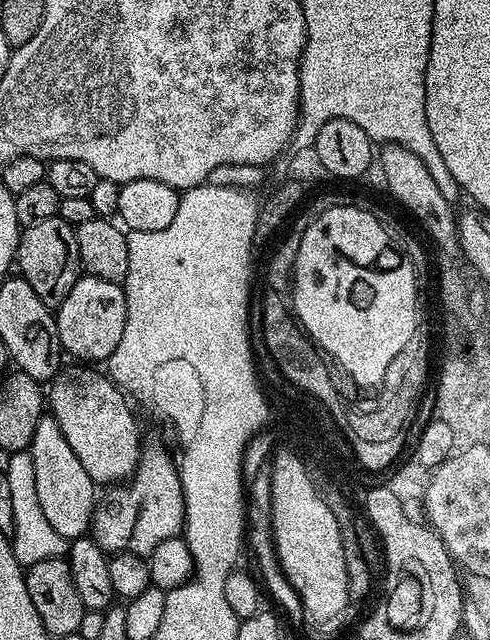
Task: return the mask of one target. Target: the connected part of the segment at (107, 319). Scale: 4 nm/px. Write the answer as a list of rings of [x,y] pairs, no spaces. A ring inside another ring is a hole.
[[[80,276],[54,316],[59,343],[70,357],[72,354],[83,364],[103,364],[121,344],[121,332],[125,332],[127,323],[127,297],[120,283]]]

